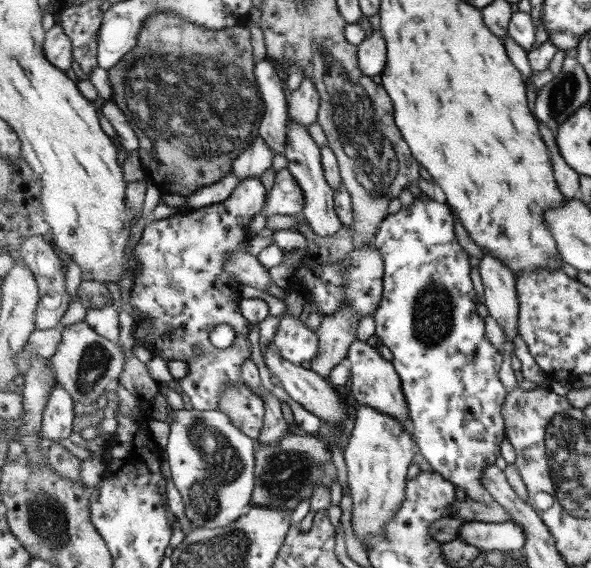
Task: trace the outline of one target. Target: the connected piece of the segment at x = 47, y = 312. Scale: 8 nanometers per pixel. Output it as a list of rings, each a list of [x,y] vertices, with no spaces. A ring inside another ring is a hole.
[[[41,235],[25,237],[20,246],[20,254],[30,269],[34,271],[35,278],[38,279],[40,301],[36,312],[36,329],[49,330],[59,326],[71,302],[71,296],[67,292],[67,278],[63,273],[63,260],[55,254],[49,237]]]

